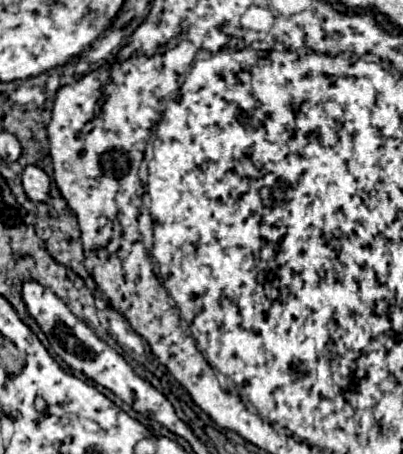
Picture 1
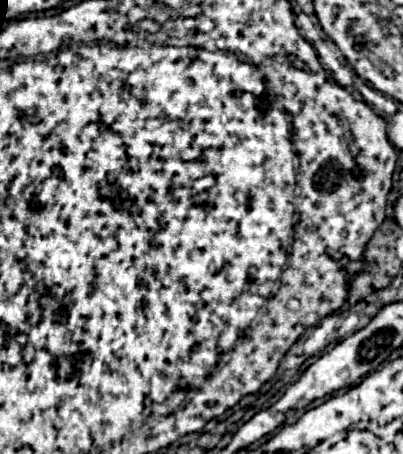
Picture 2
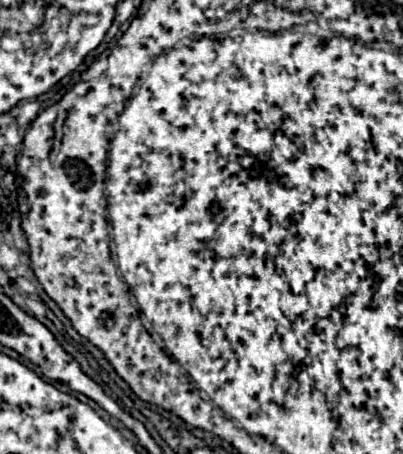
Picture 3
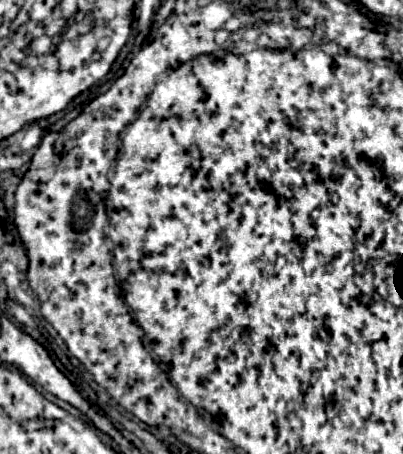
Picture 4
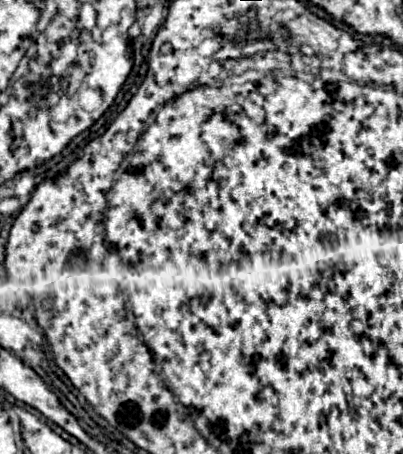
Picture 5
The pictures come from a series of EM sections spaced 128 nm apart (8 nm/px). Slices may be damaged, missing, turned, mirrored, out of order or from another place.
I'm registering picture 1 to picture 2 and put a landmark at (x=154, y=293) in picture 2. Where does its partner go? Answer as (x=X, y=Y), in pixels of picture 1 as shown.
(x=274, y=293)

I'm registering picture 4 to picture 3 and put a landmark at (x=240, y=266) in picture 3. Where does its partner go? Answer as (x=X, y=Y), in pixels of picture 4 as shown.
(x=242, y=285)

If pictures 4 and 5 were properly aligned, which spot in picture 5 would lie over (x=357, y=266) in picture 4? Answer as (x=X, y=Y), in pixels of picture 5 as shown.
(x=370, y=292)

